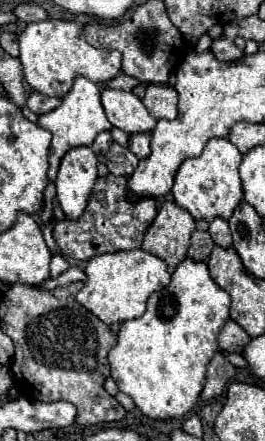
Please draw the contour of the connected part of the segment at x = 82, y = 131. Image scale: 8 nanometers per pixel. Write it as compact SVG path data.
M84 77L76 79L76 83L72 85L72 89L62 97L62 105L56 107L50 113L44 113L38 117L36 121L42 129L48 129L52 133L52 145L50 145L50 167L48 167L48 177L54 181L56 179L56 171L60 165L60 159L78 145L90 145L94 141L94 137L102 131L110 131L112 123L106 119L104 107L100 103L100 87Z

